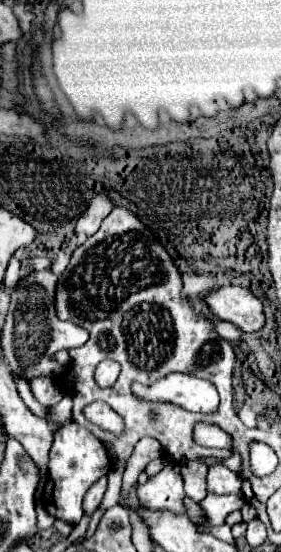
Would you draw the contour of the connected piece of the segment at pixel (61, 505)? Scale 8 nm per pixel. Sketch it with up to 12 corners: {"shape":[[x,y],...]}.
{"shape":[[75,421],[55,431],[49,453],[53,517],[83,517],[83,495],[107,475],[109,459]]}

